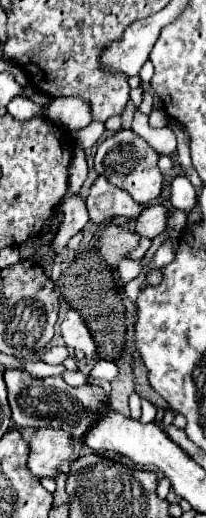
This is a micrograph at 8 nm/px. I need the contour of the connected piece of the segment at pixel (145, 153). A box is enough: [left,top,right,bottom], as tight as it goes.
[94,129,162,207]

